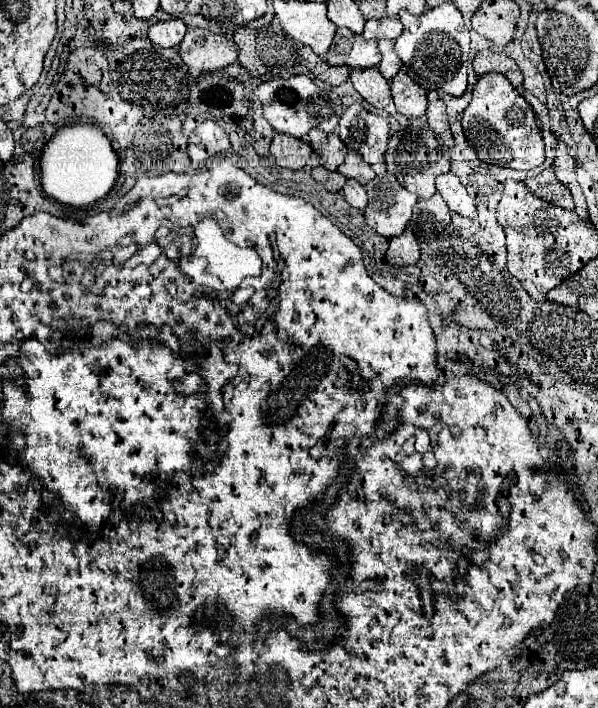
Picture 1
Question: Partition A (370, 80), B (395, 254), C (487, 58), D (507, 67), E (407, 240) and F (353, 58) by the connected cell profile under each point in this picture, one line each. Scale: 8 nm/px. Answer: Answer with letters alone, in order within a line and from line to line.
A
B E
C D
F

